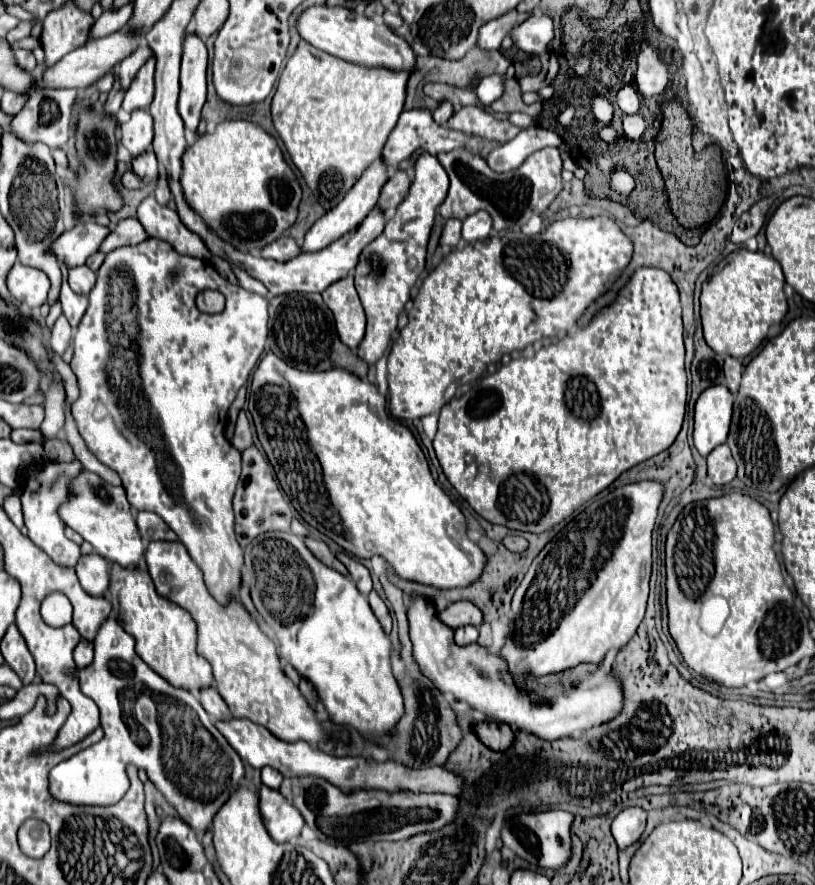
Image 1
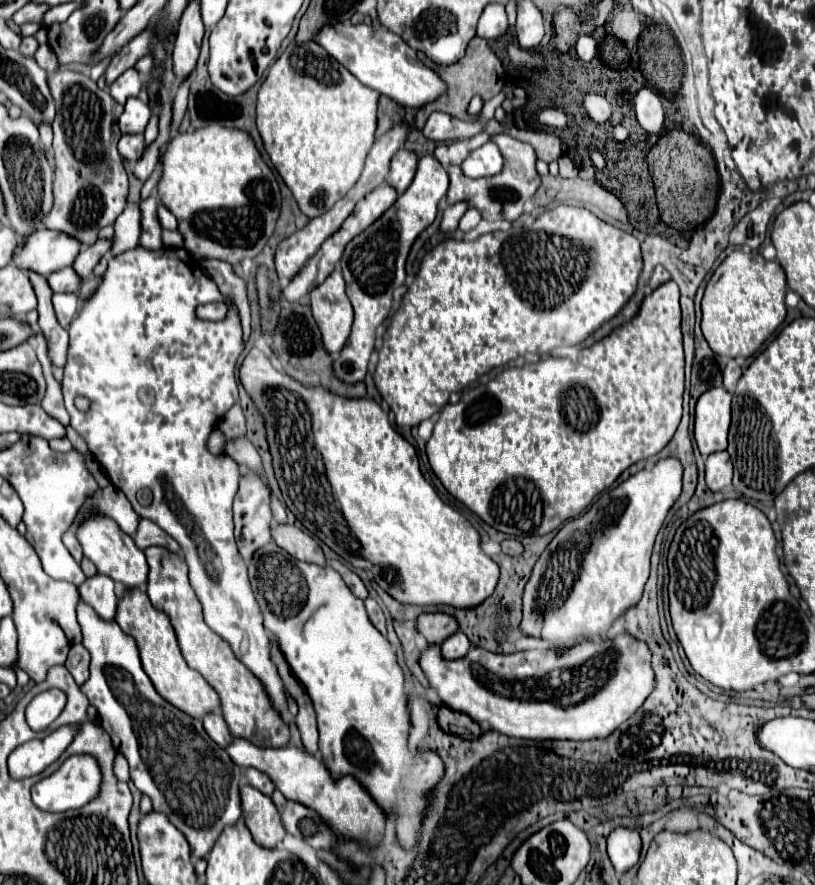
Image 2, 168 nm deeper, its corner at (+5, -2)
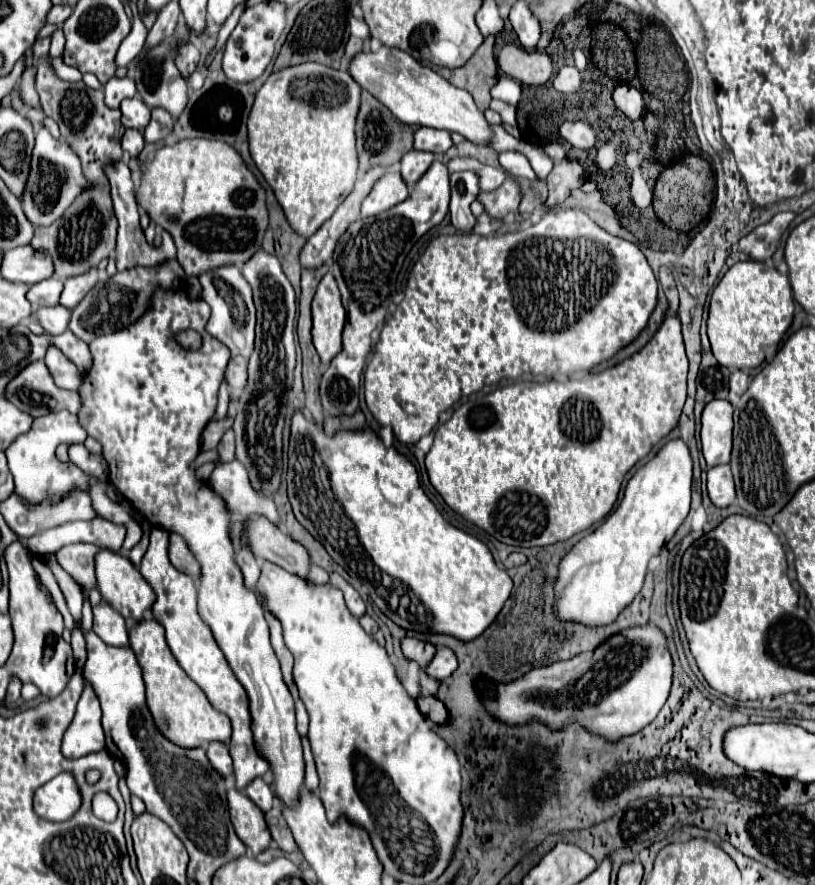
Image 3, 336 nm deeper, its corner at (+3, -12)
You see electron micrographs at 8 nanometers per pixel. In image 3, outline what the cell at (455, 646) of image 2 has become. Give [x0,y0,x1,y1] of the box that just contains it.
[426,648,458,680]

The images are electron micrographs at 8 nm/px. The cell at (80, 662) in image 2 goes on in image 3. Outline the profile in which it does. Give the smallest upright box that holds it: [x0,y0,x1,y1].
[62,684,104,758]

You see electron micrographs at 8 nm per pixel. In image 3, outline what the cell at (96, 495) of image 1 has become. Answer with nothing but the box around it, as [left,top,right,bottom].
[96,548,156,624]

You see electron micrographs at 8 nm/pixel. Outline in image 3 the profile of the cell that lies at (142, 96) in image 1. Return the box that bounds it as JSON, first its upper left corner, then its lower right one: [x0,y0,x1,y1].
[104,76,136,108]

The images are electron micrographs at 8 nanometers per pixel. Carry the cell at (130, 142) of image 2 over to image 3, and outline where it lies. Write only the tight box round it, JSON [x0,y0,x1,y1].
[122,128,144,156]

